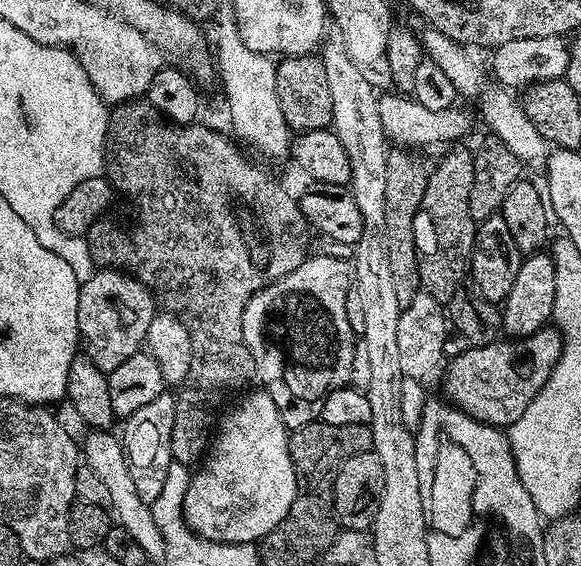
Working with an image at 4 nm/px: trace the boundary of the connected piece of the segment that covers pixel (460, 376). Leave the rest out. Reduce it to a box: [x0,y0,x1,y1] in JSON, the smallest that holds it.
[443,328,564,428]

